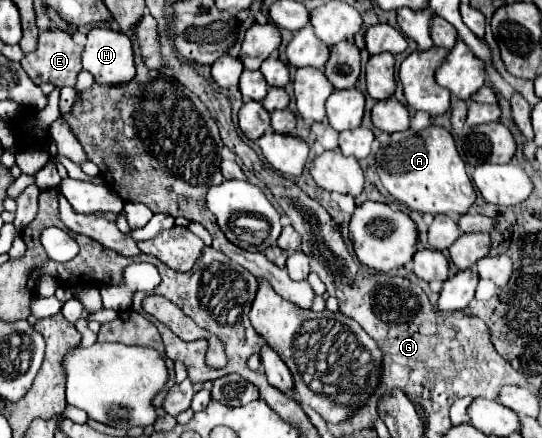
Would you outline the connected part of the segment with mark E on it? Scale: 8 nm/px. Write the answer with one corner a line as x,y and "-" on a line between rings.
44,30
44,32
40,32
38,50
26,54
20,64
36,84
50,82
50,84
56,84
56,86
74,86
76,76
82,70
80,54
82,54
82,46
78,42
74,42
72,34
66,36
62,30

